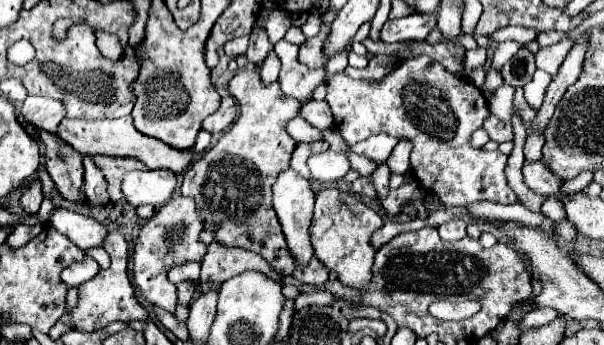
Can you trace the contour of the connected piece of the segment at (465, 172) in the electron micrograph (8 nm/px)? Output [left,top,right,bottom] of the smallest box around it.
[326,55,516,205]

